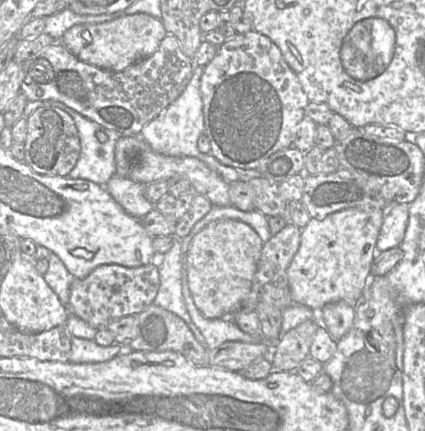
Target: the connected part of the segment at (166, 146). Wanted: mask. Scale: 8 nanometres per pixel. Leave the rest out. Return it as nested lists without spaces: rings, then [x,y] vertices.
[[[192,61],[192,68],[192,78],[181,95],[158,116],[148,122],[142,128],[140,135],[157,153],[174,157],[196,157],[205,163],[211,170],[215,171],[226,182],[240,180],[240,171],[244,171],[243,169],[226,166],[210,153],[204,154],[198,149],[198,138],[205,132],[203,101],[200,91],[200,82],[204,67],[196,65],[196,63]]]

